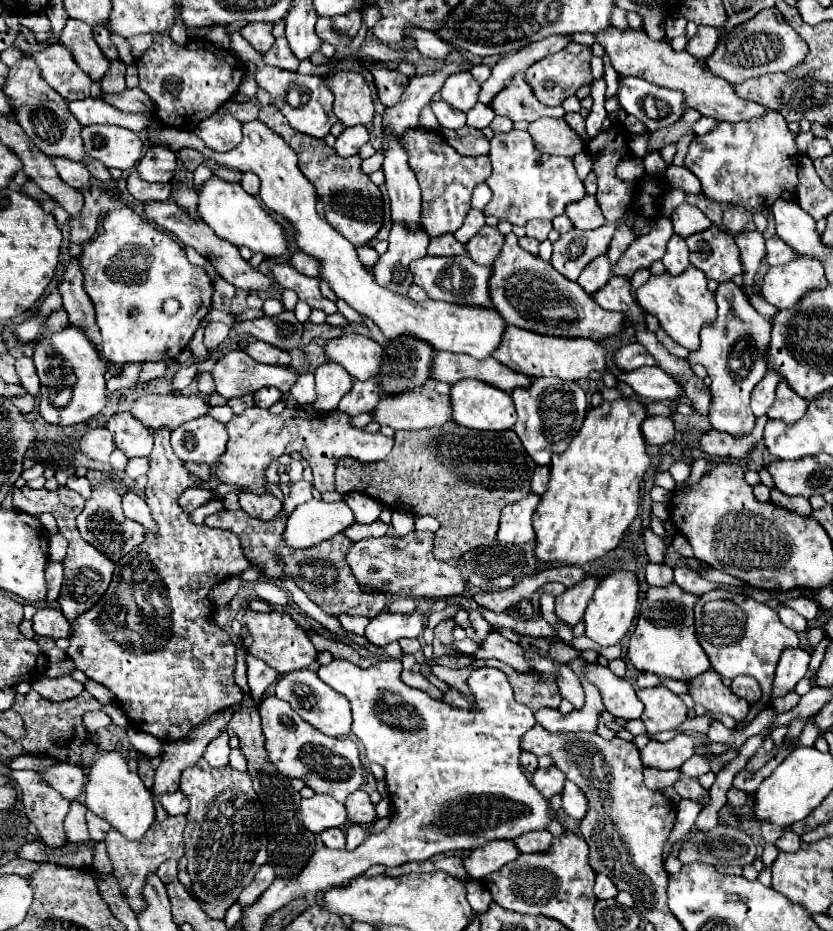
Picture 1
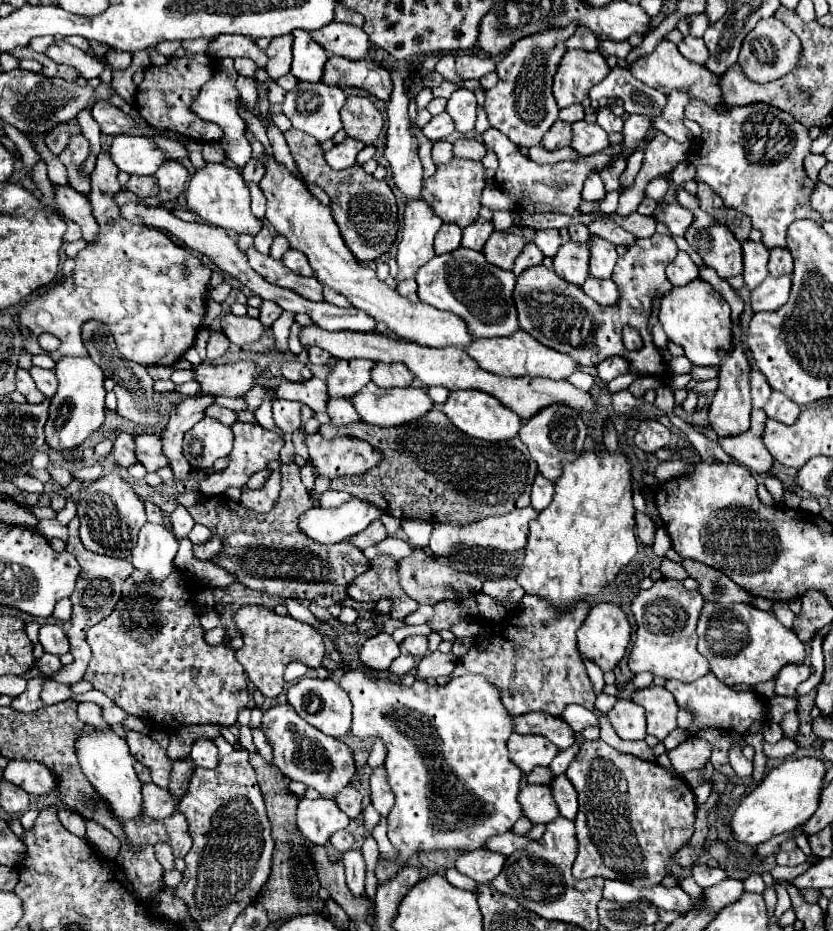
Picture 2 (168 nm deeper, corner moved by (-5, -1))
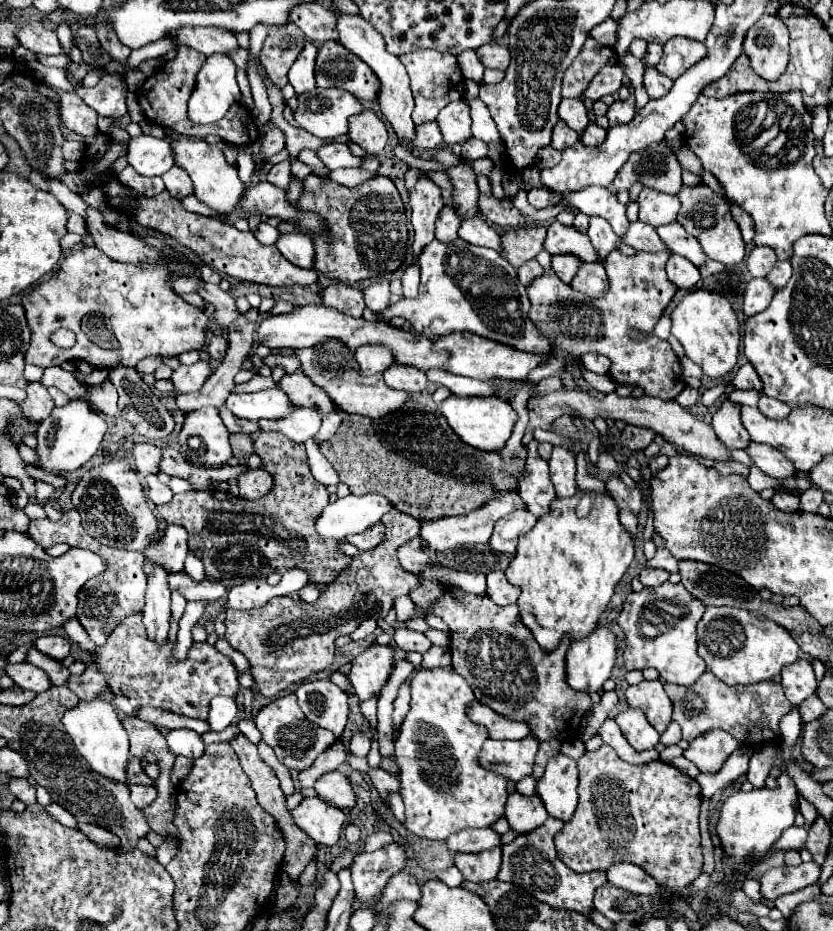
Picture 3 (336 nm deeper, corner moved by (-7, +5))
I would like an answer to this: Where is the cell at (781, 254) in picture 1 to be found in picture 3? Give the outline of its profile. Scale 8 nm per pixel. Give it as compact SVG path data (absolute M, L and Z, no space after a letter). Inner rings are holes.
M777 261L775 267L773 267L773 271L767 275L767 279L769 279L777 289L785 287L785 283L789 281L789 277L791 277L791 263L789 263L789 261Z

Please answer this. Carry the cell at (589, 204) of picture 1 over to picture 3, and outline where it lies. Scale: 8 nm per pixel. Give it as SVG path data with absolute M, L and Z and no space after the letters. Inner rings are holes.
M643 221L629 223L629 229L621 241L637 251L649 251L649 253L667 251L667 245L659 239L655 227L647 227L647 223L643 223Z

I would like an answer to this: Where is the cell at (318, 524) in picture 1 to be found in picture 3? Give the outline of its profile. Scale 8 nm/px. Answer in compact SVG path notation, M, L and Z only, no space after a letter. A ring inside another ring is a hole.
M347 495L343 499L337 499L335 503L329 503L321 517L315 521L315 529L321 537L331 539L345 539L355 533L363 533L367 527L377 523L387 511L391 509L391 503L383 495Z

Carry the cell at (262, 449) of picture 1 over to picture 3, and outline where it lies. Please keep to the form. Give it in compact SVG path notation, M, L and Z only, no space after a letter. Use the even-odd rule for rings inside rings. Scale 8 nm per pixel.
M233 433L233 435L231 435L231 447L233 447L233 451L235 451L235 457L237 457L241 463L245 463L247 457L255 453L255 451L253 451L253 445L255 445L255 441L253 441L251 435L245 435L245 433Z

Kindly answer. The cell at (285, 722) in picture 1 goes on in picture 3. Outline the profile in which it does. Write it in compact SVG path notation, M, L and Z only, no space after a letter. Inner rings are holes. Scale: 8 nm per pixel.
M293 693L275 699L273 703L265 705L257 717L255 717L255 725L263 735L263 741L267 745L271 745L275 749L277 759L287 767L287 769L295 769L295 771L307 771L317 755L321 755L323 751L327 751L331 747L331 743L337 741L337 737L321 727L315 727L311 721L307 721L307 717L303 715L303 711L297 705L297 699Z

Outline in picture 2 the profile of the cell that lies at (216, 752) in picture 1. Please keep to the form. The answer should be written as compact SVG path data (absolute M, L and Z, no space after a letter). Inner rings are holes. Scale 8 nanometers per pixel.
M209 739L193 741L191 753L189 753L193 763L199 765L199 767L205 767L205 769L215 769L217 767L217 755L219 755L219 751L213 745L213 741L209 741Z

